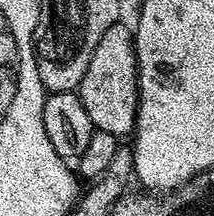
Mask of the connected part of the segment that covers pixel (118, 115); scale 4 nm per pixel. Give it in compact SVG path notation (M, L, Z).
M116 24L97 40L97 48L93 48L93 60L89 60L89 68L85 68L85 76L78 88L81 104L85 104L85 112L89 112L89 120L93 120L96 130L109 132L114 138L122 139L123 134L130 135L135 129L135 117L139 107L139 69L135 55L135 35L130 25Z

